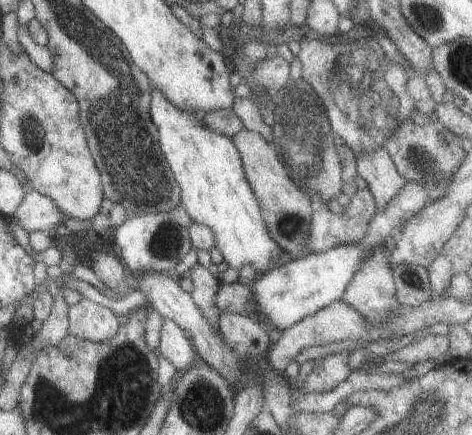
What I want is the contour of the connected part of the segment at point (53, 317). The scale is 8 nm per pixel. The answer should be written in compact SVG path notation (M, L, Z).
M61 287L57 289L57 295L53 297L53 307L49 317L41 323L41 329L37 331L37 335L31 337L37 351L49 345L57 345L67 335L67 327L69 327L67 311L69 311L69 305L63 301L63 287Z

